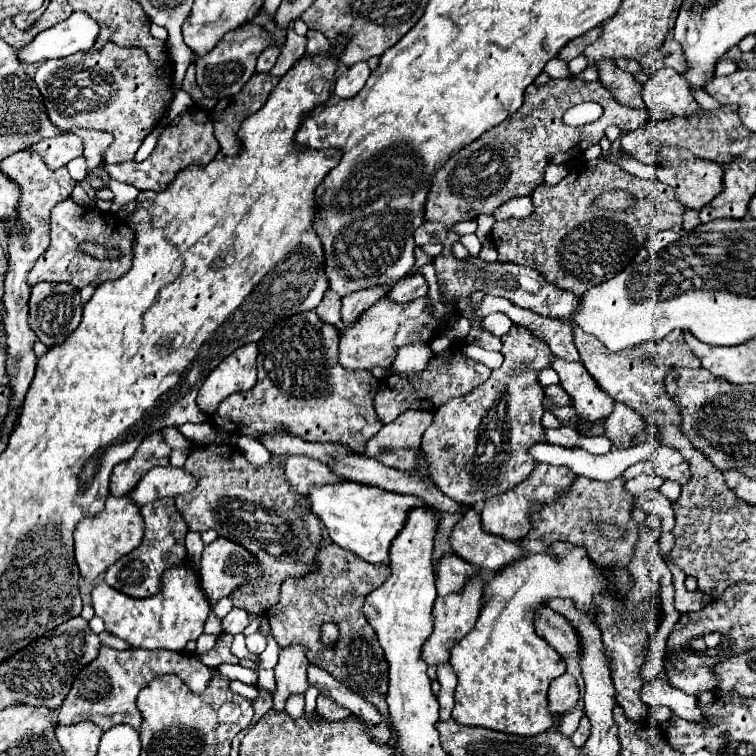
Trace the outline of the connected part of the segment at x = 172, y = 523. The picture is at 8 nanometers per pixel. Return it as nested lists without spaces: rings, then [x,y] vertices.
[[[164,497],[158,501],[152,501],[140,509],[142,519],[144,519],[144,537],[142,545],[136,547],[132,553],[126,557],[118,559],[108,571],[106,571],[106,583],[130,597],[150,597],[160,589],[160,577],[162,571],[184,561],[186,557],[186,547],[184,547],[184,537],[188,533],[186,521],[180,517],[174,499]]]

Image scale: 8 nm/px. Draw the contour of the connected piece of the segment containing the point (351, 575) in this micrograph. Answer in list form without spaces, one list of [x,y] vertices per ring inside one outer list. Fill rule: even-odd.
[[[322,545],[314,563],[314,571],[306,573],[304,577],[288,577],[280,587],[280,599],[274,607],[266,611],[272,635],[280,647],[288,645],[304,645],[306,655],[310,661],[326,669],[334,679],[342,685],[360,693],[370,705],[374,705],[384,721],[382,723],[364,723],[366,733],[378,745],[386,745],[392,737],[388,725],[388,705],[386,705],[386,691],[388,691],[388,663],[384,659],[384,651],[378,645],[374,629],[368,625],[362,613],[364,597],[382,585],[388,577],[390,569],[382,563],[368,563],[362,557],[340,549],[338,545]],[[332,621],[340,627],[338,645],[334,649],[326,649],[320,641],[320,625]]]

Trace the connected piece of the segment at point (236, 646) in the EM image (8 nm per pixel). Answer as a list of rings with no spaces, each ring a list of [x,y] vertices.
[[[234,635],[234,643],[232,643],[232,653],[238,657],[238,659],[252,659],[256,661],[256,655],[252,655],[246,645],[244,645],[244,635]]]

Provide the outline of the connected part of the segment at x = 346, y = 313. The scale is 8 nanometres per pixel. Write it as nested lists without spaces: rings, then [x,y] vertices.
[[[382,285],[382,287],[362,289],[362,291],[356,291],[356,293],[346,295],[346,297],[342,299],[342,309],[340,309],[340,313],[342,313],[342,323],[344,323],[342,331],[348,329],[348,327],[352,327],[352,325],[358,321],[358,317],[360,317],[368,307],[372,307],[380,297],[386,295],[388,289],[390,289],[390,285]]]

